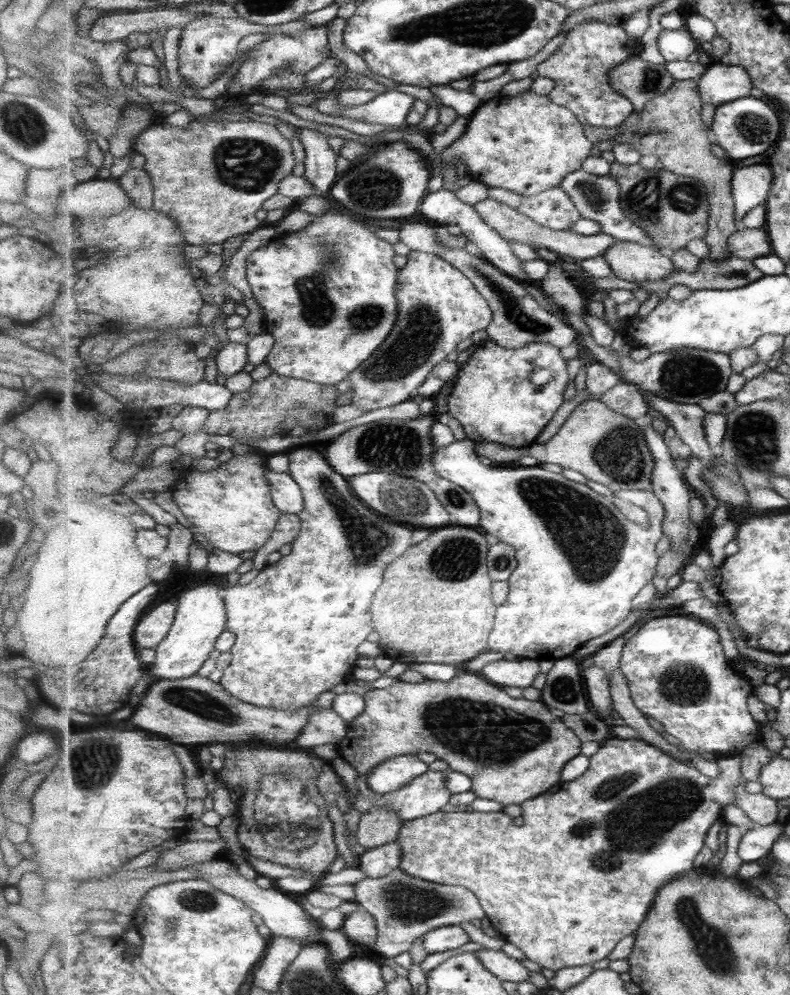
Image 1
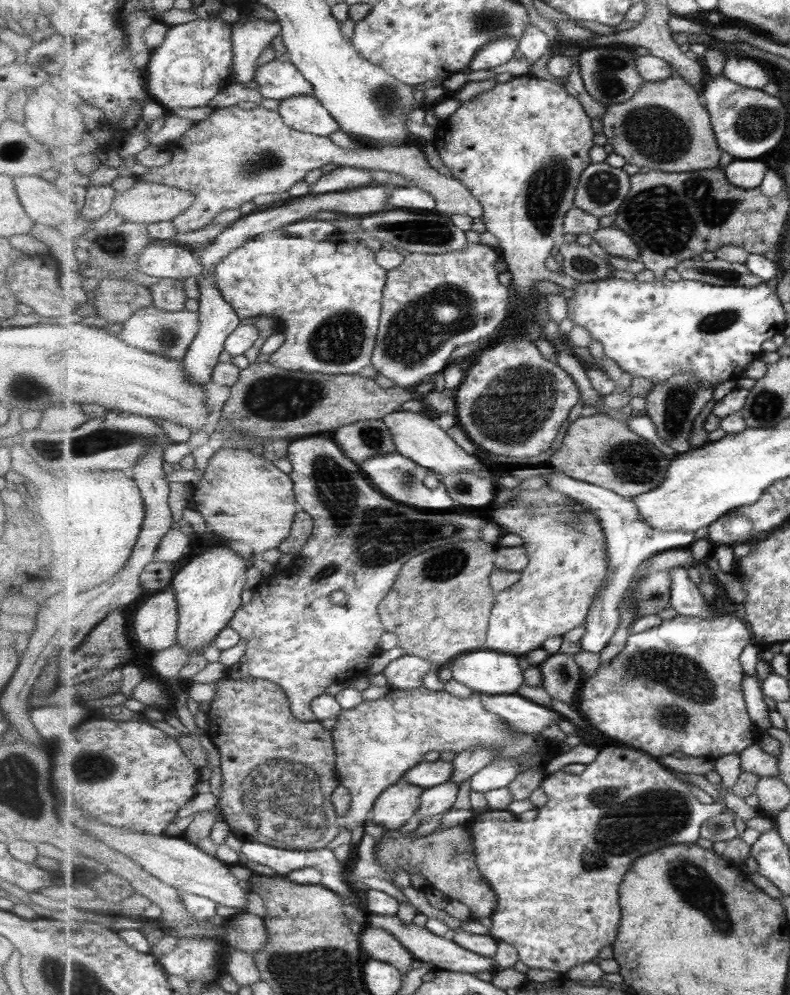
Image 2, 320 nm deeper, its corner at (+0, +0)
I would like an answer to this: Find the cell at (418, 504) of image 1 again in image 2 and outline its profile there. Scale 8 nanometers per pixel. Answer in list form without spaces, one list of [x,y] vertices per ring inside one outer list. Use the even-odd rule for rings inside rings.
[[[399,452],[374,456],[359,465],[377,490],[382,491],[389,498],[395,498],[397,502],[415,506],[419,510],[447,510],[447,512],[449,512],[449,508],[455,506],[454,498],[451,498],[450,491],[442,482],[443,476],[437,474],[439,481],[437,488],[433,490],[427,488],[425,478],[432,474],[432,471]]]

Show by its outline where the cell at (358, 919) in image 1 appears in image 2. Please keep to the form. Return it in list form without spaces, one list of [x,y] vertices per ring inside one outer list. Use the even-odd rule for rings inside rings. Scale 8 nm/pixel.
[[[367,925],[361,932],[360,941],[370,959],[390,963],[405,974],[411,972],[416,961],[414,954],[389,930]]]

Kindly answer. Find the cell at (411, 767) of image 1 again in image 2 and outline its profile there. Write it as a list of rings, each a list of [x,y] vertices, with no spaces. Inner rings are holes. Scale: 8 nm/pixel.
[[[438,759],[433,762],[421,761],[414,766],[401,781],[407,781],[423,790],[445,784],[452,780],[454,775],[454,761]]]

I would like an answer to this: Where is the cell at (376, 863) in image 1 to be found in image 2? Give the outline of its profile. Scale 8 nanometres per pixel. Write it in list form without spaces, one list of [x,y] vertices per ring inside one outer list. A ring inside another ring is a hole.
[[[453,781],[425,789],[421,809],[417,814],[420,824],[425,822],[427,818],[445,814],[453,809],[457,796],[459,796],[459,784]]]

